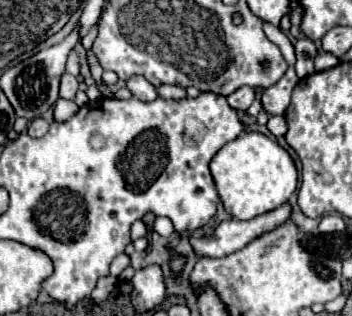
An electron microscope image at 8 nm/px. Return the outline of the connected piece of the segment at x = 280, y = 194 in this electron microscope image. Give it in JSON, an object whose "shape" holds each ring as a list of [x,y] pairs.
{"shape":[[[244,132],[236,140],[222,146],[210,162],[210,172],[224,210],[238,220],[252,220],[282,206],[288,202],[298,184],[298,170],[290,154],[276,140],[270,140],[260,132]]]}

